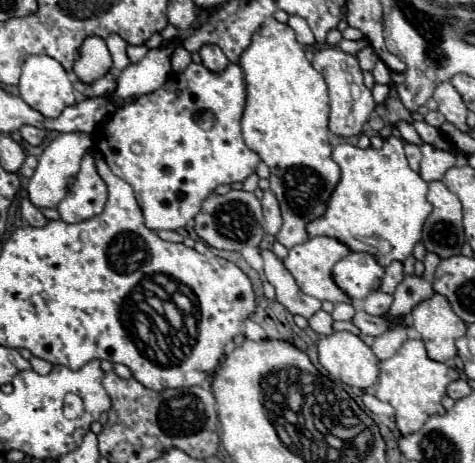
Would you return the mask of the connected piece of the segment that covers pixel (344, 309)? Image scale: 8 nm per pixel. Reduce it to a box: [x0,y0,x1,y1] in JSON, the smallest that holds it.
[332,302,356,320]

